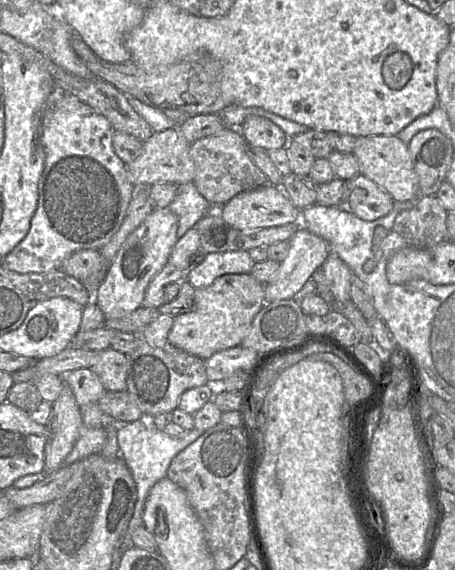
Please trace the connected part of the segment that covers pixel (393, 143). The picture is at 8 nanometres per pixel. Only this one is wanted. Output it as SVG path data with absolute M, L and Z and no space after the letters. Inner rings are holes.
M397 135L358 137L352 154L358 161L360 174L376 183L394 201L415 201L421 196L408 145Z

